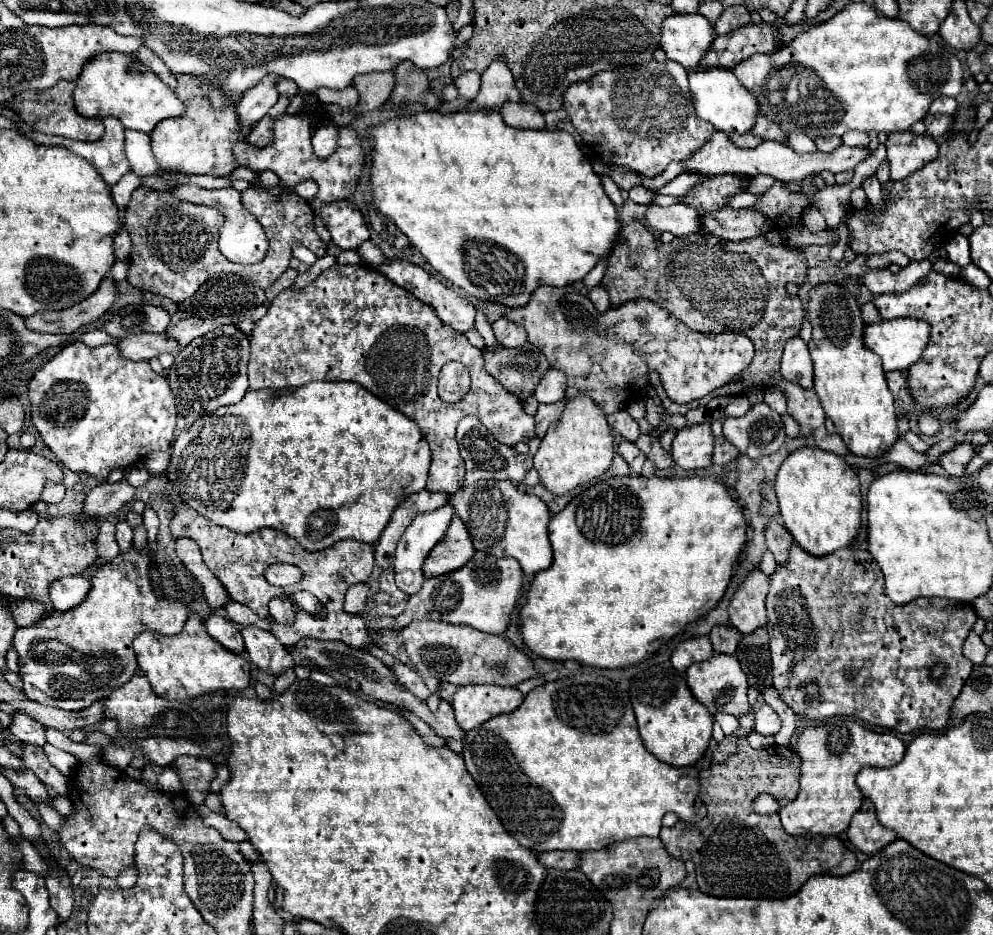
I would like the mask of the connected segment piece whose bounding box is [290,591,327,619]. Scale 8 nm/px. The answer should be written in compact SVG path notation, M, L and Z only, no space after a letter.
M300 591L295 594L291 594L290 596L293 596L292 598L294 602L299 604L307 613L310 613L311 616L313 616L314 614L319 614L321 619L324 619L326 617L326 609L318 608L317 598L309 592Z

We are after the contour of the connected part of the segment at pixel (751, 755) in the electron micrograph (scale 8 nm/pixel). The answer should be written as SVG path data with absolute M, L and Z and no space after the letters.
M739 739L739 751L735 755L729 755L723 763L713 763L711 767L703 769L701 779L701 791L699 797L707 807L707 815L699 823L685 823L677 821L673 827L661 829L661 841L665 849L675 859L691 859L697 867L697 885L703 893L717 895L717 897L771 897L781 899L789 897L799 887L817 873L827 875L847 875L859 867L859 861L851 849L845 847L845 843L839 837L793 837L787 835L781 827L779 817L761 817L753 813L751 799L757 793L771 793L779 799L781 807L793 801L793 797L799 793L799 773L801 773L801 759L799 755L781 745L771 745L767 749L753 749L745 739Z

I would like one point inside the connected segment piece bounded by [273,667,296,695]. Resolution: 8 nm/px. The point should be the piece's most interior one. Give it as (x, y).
(283, 681)

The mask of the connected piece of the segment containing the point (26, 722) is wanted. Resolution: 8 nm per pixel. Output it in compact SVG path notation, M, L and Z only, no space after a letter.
M13 713L13 723L9 727L11 739L15 739L19 743L35 745L41 749L47 743L45 733L47 733L47 727L37 723L33 717L23 715L23 713Z

